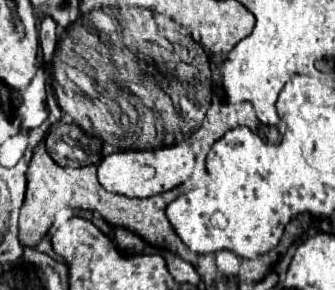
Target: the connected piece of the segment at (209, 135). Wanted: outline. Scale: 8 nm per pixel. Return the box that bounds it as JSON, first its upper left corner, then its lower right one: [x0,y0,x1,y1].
[189,98,263,184]

